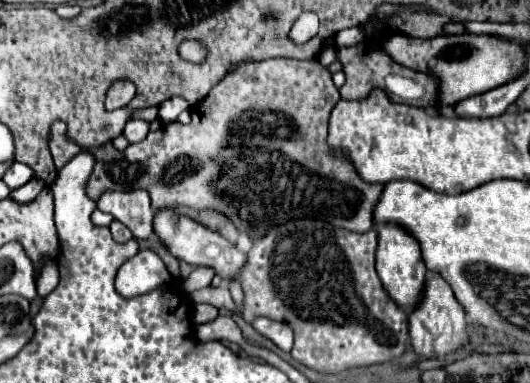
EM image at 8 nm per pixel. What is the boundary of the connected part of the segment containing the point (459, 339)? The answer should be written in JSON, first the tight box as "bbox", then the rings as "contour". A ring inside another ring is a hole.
{"bbox":[408,273,466,359],"contour":[[[434,273],[426,283],[424,283],[424,293],[416,309],[408,313],[408,323],[410,323],[410,341],[412,347],[418,355],[430,359],[430,357],[442,357],[448,353],[458,351],[466,341],[466,313],[456,301],[450,285]]]}

